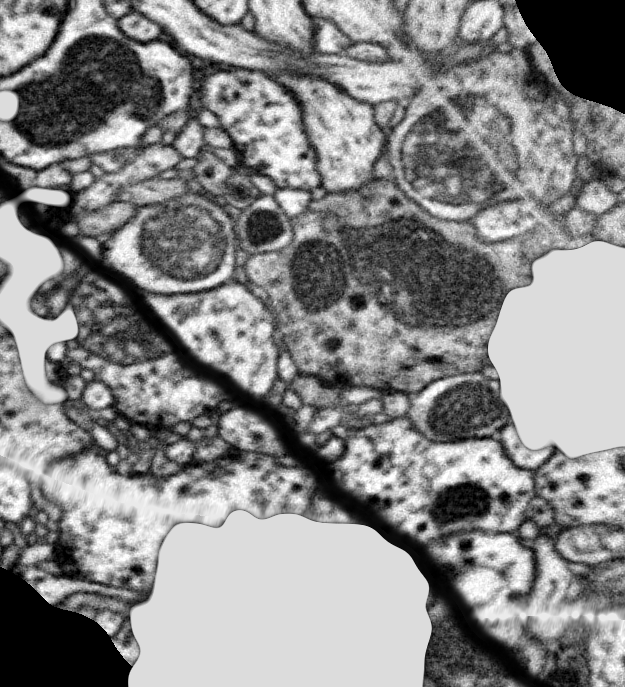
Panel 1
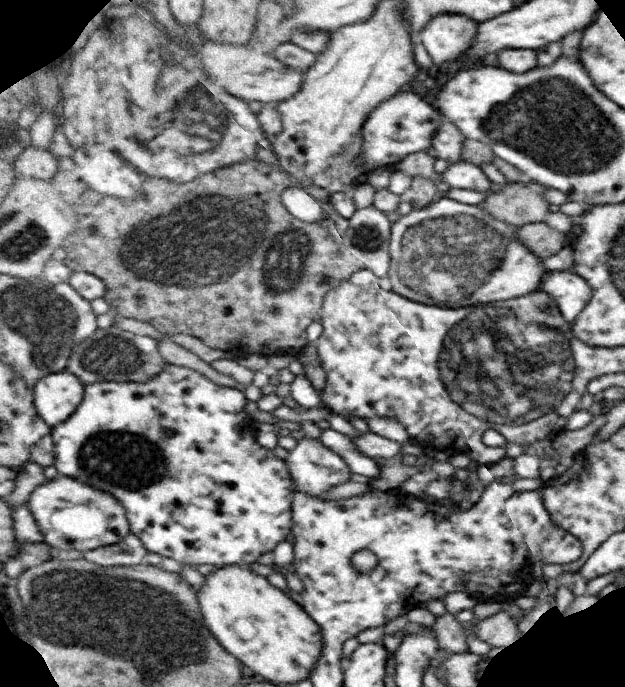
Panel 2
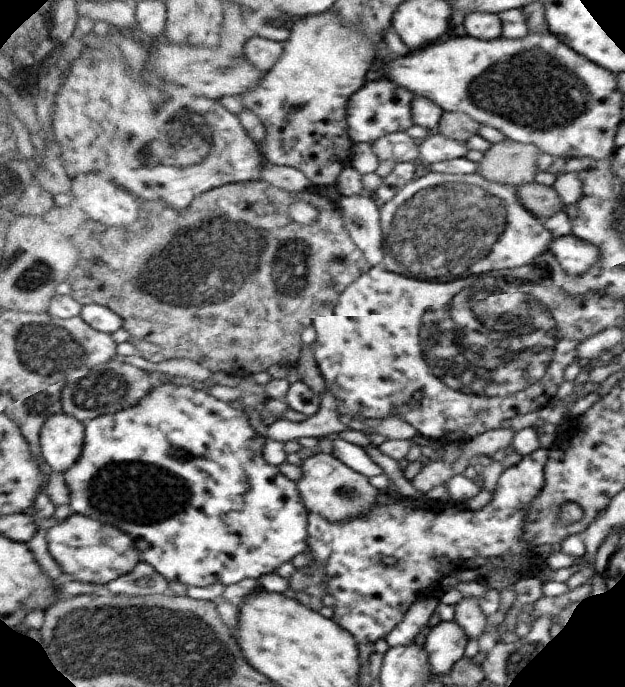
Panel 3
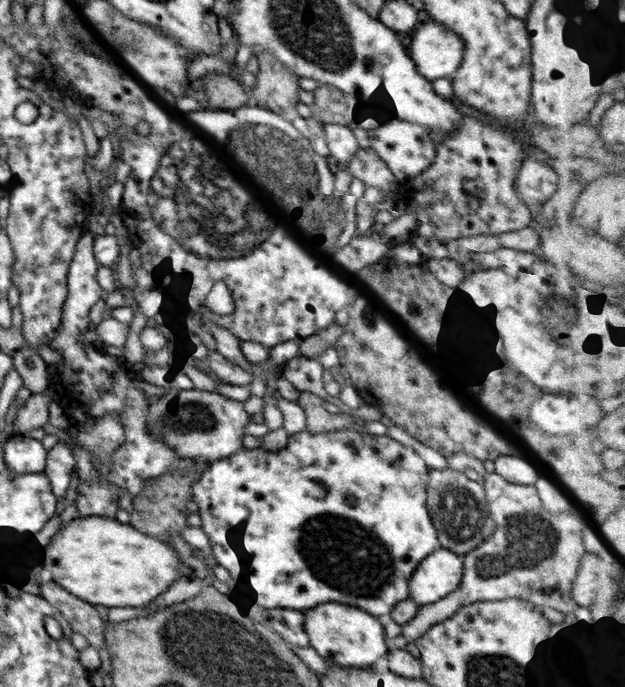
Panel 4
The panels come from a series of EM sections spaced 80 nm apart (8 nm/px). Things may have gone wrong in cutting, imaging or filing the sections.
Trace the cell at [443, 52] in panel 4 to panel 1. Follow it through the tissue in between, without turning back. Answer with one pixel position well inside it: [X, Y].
[225, 0]

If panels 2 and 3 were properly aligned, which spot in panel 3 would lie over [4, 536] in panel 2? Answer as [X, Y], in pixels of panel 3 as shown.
[24, 580]

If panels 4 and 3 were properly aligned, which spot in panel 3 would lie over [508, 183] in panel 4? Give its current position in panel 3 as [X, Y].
[280, 72]

